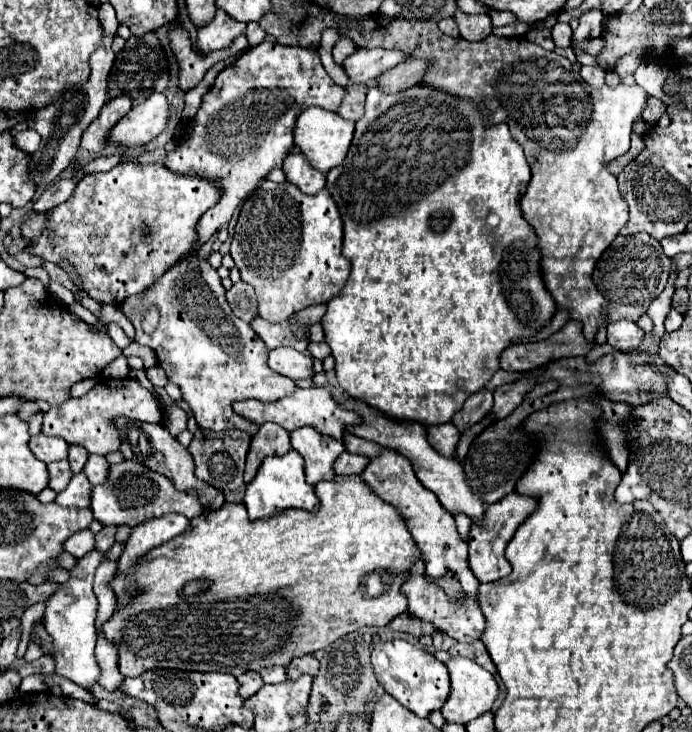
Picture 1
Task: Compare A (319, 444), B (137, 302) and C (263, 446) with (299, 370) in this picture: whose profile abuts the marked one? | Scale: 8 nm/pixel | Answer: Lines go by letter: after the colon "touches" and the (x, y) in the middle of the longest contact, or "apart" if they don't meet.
A: apart
B: touches (276, 371)
C: apart

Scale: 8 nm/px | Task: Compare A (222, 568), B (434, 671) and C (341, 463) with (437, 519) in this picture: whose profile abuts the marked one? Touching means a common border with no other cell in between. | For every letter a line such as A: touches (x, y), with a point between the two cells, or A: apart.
A: touches (398, 511)
B: apart
C: touches (366, 465)

